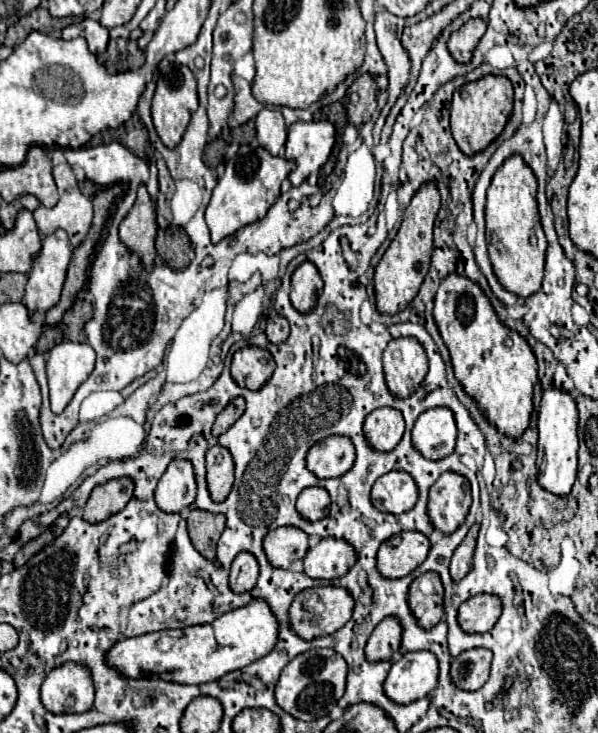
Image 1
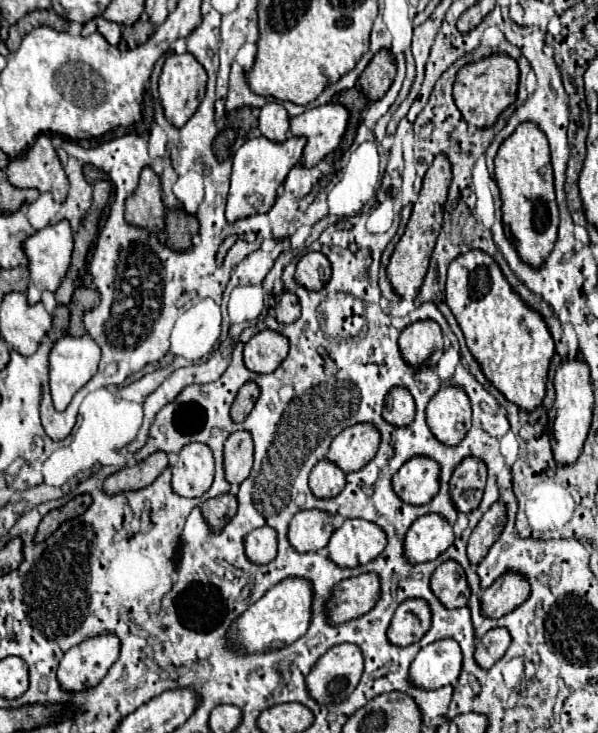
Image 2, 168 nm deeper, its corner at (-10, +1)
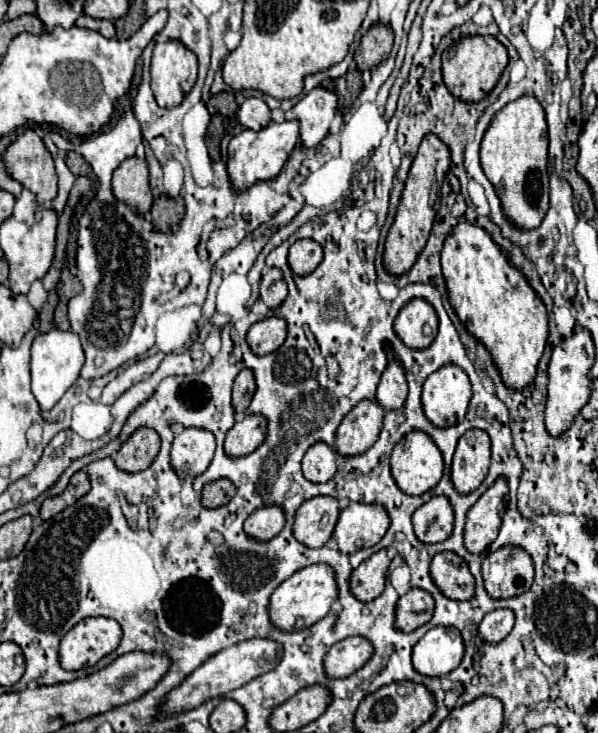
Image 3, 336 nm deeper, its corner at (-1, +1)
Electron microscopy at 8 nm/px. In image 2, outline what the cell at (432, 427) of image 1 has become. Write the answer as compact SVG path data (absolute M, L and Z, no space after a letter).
M442 387L426 407L426 421L432 435L444 445L458 445L470 431L470 399L460 387Z

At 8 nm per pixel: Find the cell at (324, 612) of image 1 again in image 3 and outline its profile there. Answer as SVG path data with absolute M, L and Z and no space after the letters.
M379 549L363 561L351 575L351 591L359 601L371 601L379 597L385 589L385 577L387 569L391 565L391 559L387 555L387 549Z

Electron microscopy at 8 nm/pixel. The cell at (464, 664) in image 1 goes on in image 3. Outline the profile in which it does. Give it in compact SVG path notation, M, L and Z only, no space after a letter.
M495 609L495 611L487 613L485 619L481 621L479 635L481 635L481 639L485 639L489 643L497 643L511 633L513 623L515 623L515 617L513 617L511 609Z

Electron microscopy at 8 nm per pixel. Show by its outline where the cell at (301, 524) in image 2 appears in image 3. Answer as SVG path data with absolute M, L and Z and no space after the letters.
M317 495L307 499L295 515L295 539L307 547L323 547L335 529L339 517L339 503L333 497Z

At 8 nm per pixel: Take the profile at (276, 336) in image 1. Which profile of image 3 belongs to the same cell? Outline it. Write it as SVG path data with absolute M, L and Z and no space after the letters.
M277 267L267 269L263 273L263 279L261 279L261 299L263 299L263 303L269 309L275 309L285 301L285 297L287 297L287 283L283 279L281 269L277 269Z

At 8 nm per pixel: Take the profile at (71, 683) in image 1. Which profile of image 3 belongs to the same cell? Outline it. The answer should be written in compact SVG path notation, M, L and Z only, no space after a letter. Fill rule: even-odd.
M87 617L69 629L69 633L61 639L61 667L67 671L77 671L95 665L99 659L117 649L121 637L123 631L117 621L109 617ZM93 639L99 639L99 643Z

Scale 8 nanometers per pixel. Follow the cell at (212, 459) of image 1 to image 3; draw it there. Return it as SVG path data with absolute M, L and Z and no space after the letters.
M245 415L243 421L237 421L225 439L225 451L231 457L243 457L253 453L261 441L265 441L267 421L261 415Z

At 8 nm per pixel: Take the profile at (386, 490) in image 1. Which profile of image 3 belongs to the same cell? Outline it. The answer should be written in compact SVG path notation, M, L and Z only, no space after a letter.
M423 431L407 433L391 453L391 473L407 495L423 495L443 477L443 457Z

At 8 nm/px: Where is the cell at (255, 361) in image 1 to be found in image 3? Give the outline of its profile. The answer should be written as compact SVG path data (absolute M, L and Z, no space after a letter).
M267 317L257 321L249 333L247 343L257 355L267 355L279 349L287 335L287 323L281 317Z

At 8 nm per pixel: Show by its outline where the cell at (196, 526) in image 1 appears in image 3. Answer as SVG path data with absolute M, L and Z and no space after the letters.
M217 479L217 481L211 481L211 483L205 483L205 485L203 485L201 503L203 503L205 507L221 507L221 505L225 505L235 493L237 493L237 489L235 489L235 485L233 485L229 479Z

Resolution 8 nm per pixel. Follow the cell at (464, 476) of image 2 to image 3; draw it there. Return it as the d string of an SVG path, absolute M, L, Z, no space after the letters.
M469 429L457 443L451 479L459 493L475 491L491 465L491 441L483 429Z

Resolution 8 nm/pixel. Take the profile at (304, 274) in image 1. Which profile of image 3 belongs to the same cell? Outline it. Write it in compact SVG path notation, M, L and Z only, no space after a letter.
M297 239L289 247L289 265L297 275L309 275L323 259L323 249L313 239Z

